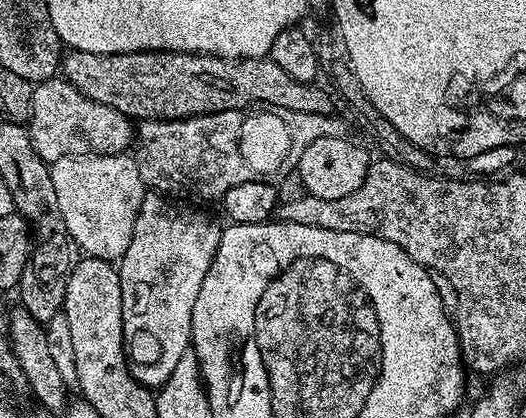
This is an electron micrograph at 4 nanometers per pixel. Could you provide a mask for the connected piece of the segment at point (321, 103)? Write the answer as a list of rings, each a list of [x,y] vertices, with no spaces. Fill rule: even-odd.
[[[69,50],[62,57],[60,73],[65,81],[83,92],[83,96],[99,104],[107,104],[107,108],[115,108],[115,112],[123,112],[130,120],[194,118],[200,114],[214,114],[224,110],[245,110],[258,104],[312,114],[332,114],[335,110],[328,92],[320,90],[320,85],[292,79],[268,56],[230,60],[216,58],[214,54],[172,54],[170,50],[140,50],[138,54],[96,54]]]

